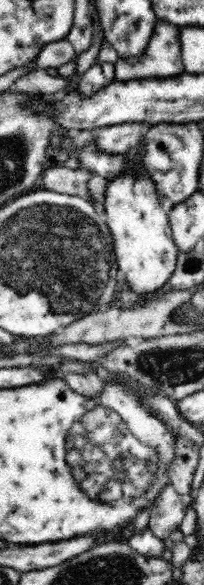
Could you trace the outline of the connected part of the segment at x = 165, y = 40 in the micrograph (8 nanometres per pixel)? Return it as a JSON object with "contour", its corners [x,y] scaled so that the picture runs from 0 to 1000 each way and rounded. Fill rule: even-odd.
{"contour":[[[770,34],[716,89],[627,106],[578,103],[559,135],[843,133],[902,123],[887,99],[877,46]]]}

